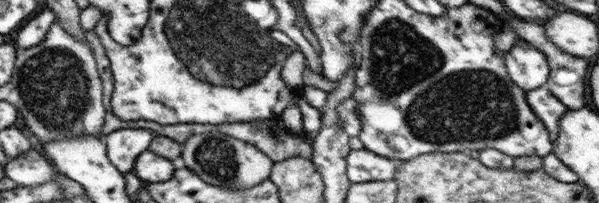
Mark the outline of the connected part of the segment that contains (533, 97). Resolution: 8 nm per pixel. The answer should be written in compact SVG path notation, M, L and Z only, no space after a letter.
M546 86L526 92L525 97L534 114L545 124L551 140L556 141L560 135L559 118L567 111L567 106L564 106Z

